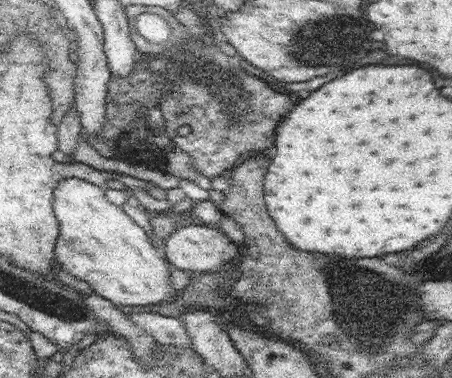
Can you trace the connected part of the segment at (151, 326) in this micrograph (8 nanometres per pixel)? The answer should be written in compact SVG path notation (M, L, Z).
M145 311L131 313L126 317L154 337L159 344L170 344L176 348L192 348L192 339L181 317L174 318Z

